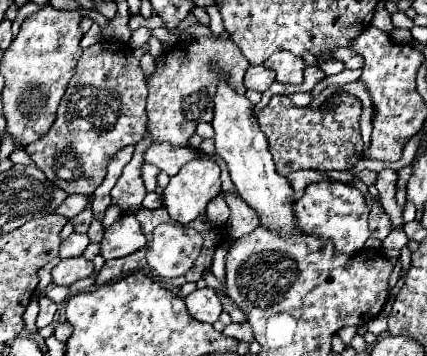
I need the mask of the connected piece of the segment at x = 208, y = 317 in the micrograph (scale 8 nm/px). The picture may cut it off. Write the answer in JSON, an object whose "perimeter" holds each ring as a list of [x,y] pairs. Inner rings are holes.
{"perimeter":[[[197,288],[185,298],[185,304],[187,304],[187,312],[199,322],[213,324],[221,314],[221,302],[213,288],[201,288],[201,290]]]}

